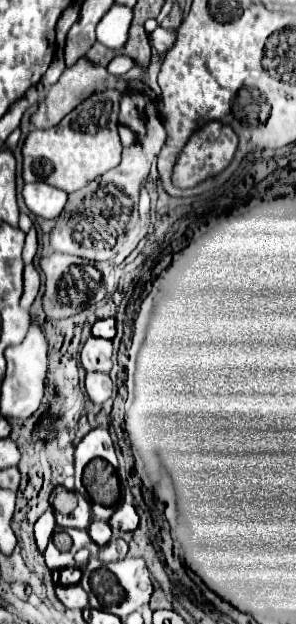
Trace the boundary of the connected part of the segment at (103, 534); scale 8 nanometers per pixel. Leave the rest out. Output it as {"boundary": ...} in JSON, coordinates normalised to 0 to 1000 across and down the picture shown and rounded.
{"boundary":[[[307,835],[301,857],[334,877],[348,877],[348,873],[361,873],[375,867],[375,845],[355,835]]]}

